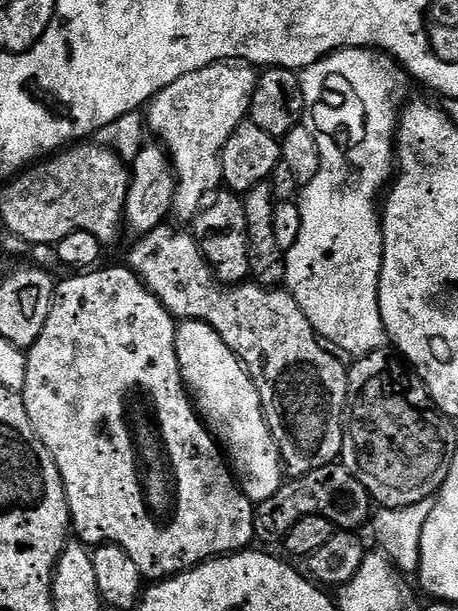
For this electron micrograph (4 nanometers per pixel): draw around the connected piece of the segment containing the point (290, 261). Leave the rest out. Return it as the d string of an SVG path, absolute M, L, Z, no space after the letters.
M341 48L337 52L330 52L324 60L302 69L299 81L303 91L303 110L320 152L320 169L311 182L302 185L297 200L303 221L297 240L285 252L285 288L297 306L301 306L301 314L309 318L309 326L313 326L320 340L340 353L348 352L351 358L367 356L371 352L386 349L389 344L379 305L383 225L377 201L397 168L395 135L399 131L401 109L408 99L409 77L386 54L365 48Z

